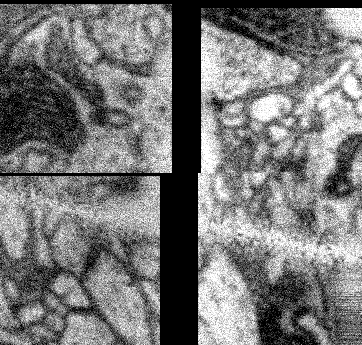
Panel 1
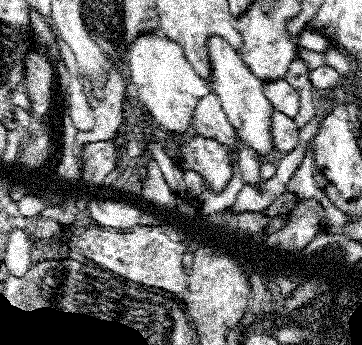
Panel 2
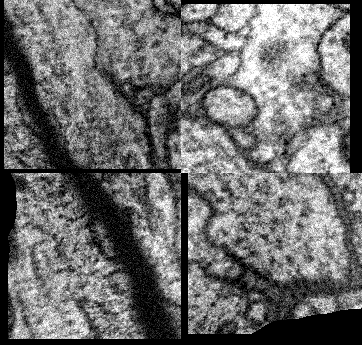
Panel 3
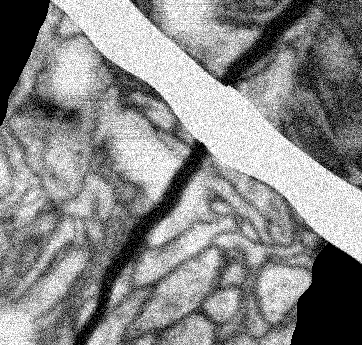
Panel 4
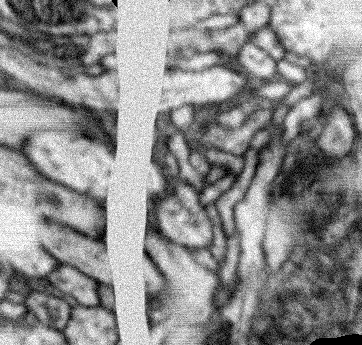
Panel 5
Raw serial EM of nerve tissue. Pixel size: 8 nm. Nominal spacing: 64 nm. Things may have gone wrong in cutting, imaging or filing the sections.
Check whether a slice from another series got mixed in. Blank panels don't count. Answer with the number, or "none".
3

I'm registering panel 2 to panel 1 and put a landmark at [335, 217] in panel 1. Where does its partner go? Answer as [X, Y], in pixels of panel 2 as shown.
[29, 144]

